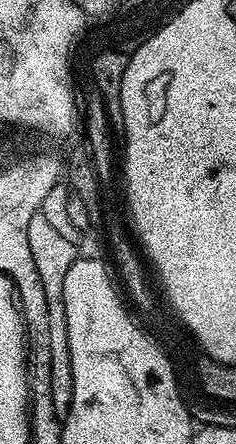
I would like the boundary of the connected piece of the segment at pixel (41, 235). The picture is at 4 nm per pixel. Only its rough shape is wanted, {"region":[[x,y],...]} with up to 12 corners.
{"region":[[38,213],[28,225],[29,248],[51,299],[49,391],[57,417],[73,405],[73,361],[65,325],[65,273],[80,258]]}

